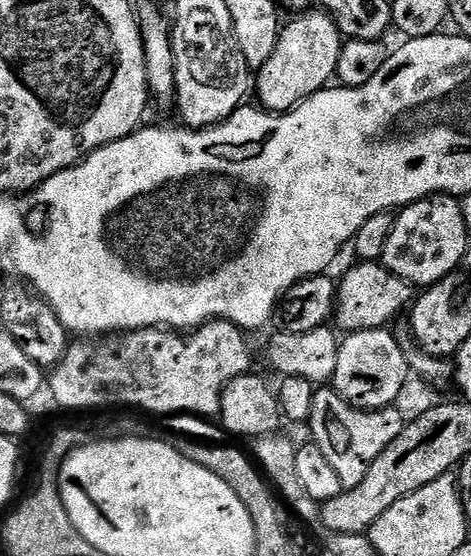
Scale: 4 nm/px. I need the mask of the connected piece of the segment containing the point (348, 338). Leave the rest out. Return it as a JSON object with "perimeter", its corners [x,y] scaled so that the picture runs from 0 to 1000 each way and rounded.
{"perimeter":[[[822,590],[730,603],[715,637],[715,665],[701,680],[711,707],[754,734],[773,734],[779,741],[832,732],[851,694],[860,692],[868,678],[856,628]]]}

